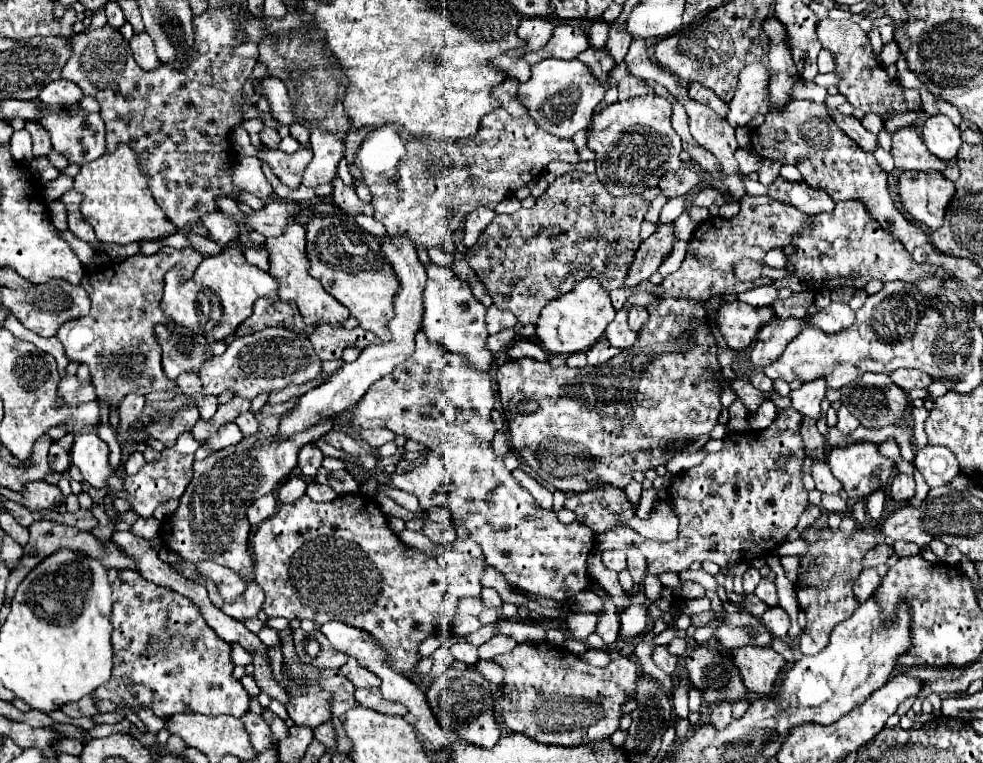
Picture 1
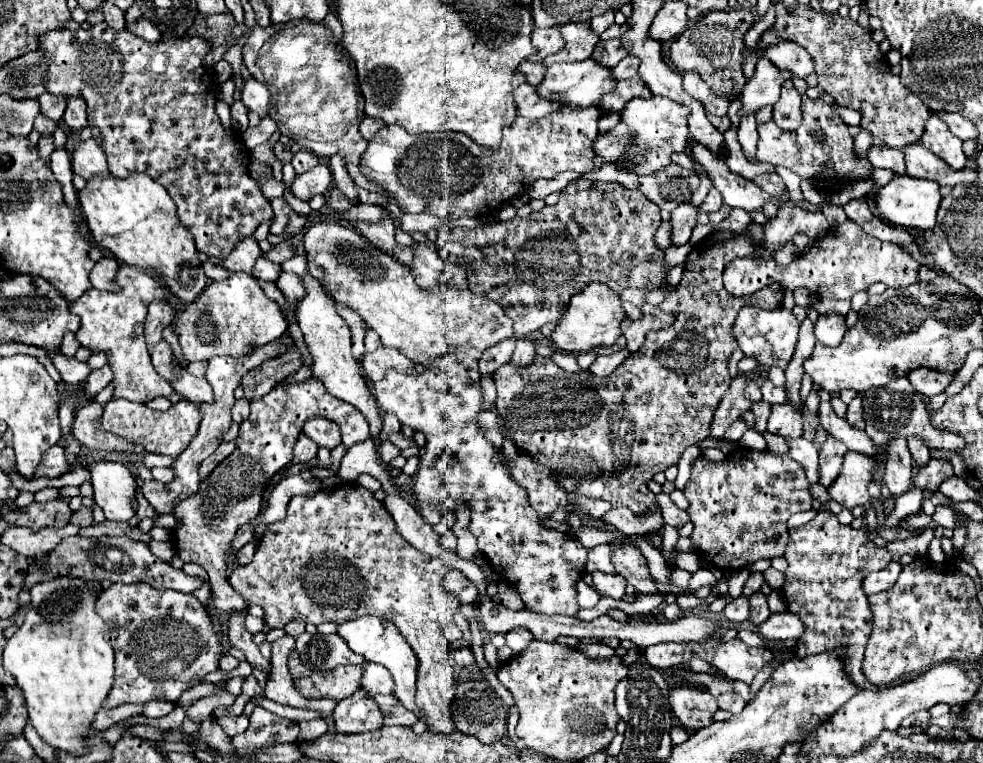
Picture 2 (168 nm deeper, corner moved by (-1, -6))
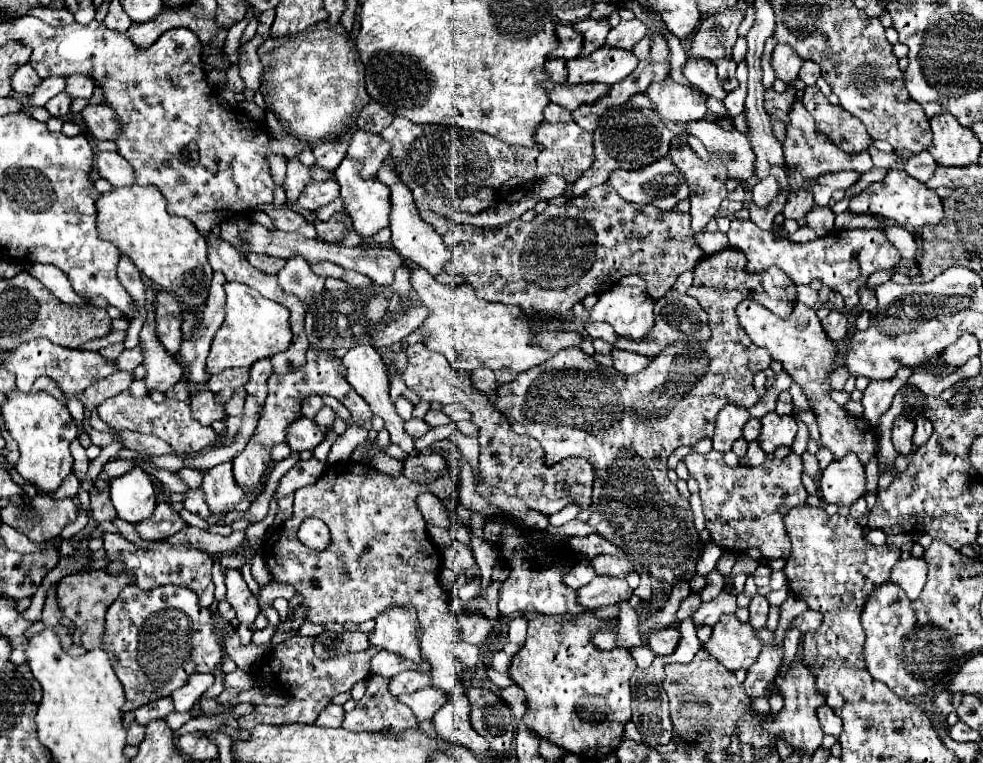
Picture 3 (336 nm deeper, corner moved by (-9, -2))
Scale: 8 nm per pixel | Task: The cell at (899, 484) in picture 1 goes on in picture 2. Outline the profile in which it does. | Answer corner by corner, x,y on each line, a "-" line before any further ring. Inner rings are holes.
895,438
887,446
887,462
885,462
885,474
883,480
891,492
893,498
905,494
911,486
913,476
913,464
911,454
907,452
905,438

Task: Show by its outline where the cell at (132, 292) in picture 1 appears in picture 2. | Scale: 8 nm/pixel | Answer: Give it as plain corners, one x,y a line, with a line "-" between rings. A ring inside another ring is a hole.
121,264
115,284
119,290
105,292
91,288
79,300
71,304
71,312
79,314
81,328
77,330
75,338
81,342
83,348
95,352
105,352
109,356
109,368
113,370
113,398
125,398
131,402
149,402
153,398
169,398
173,388
167,380
163,380
149,358
145,336
143,336
143,322
147,316
147,306
153,300
169,300
171,290
163,284
163,278
155,278
143,268

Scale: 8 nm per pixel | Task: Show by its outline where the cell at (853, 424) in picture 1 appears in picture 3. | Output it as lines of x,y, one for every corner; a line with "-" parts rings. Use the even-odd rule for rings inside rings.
899,368
897,376
893,376
891,380
873,380
867,390
863,392
863,406
865,406
865,414
863,418
871,424
877,426
877,420
883,412
889,410
891,400
895,396
895,392
907,382
907,378
913,374
911,368

